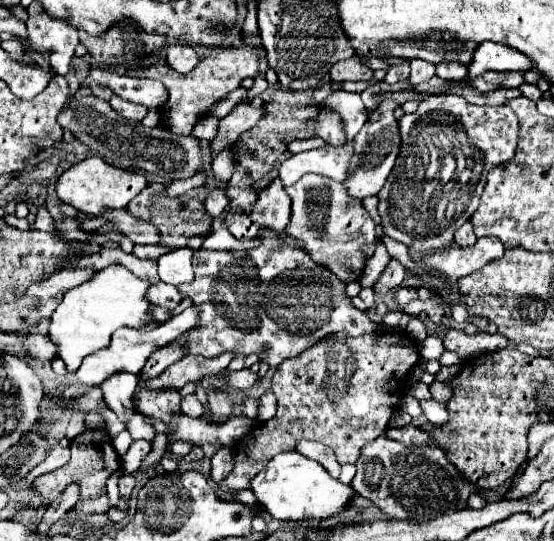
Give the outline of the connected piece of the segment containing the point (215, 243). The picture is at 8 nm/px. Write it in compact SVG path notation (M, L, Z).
M226 228L214 231L211 235L205 238L202 248L206 250L235 250L235 251L245 251L247 249L252 249L257 247L259 241L257 238L249 241L239 241L227 231Z

